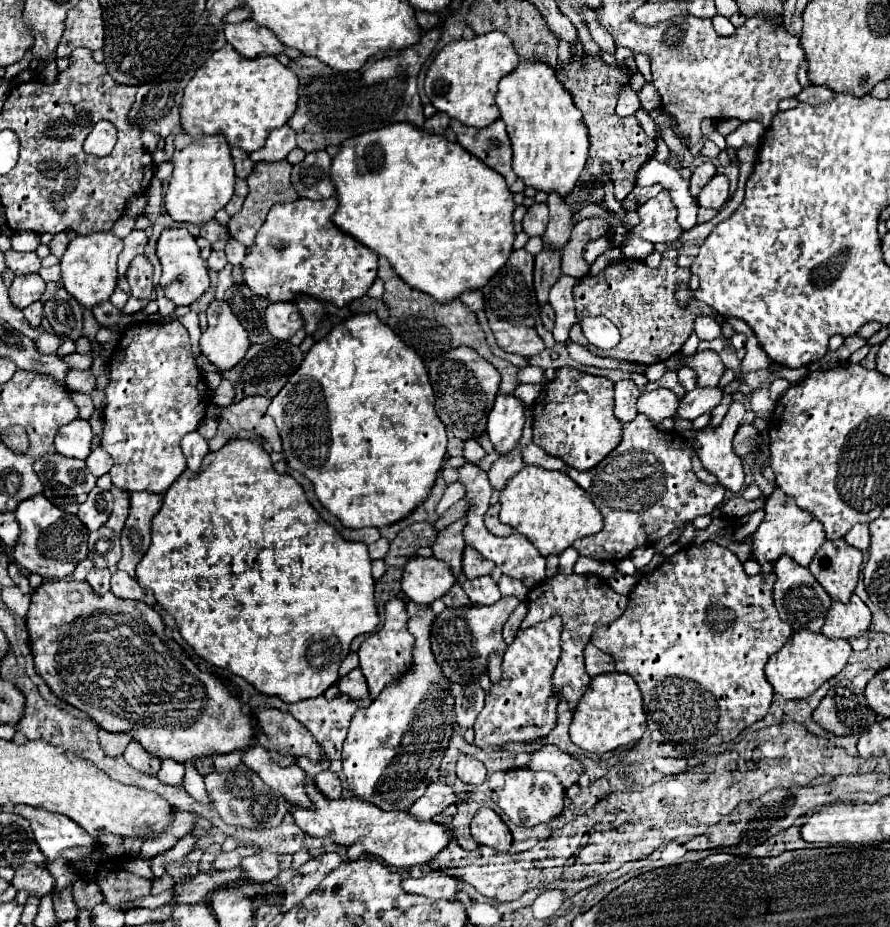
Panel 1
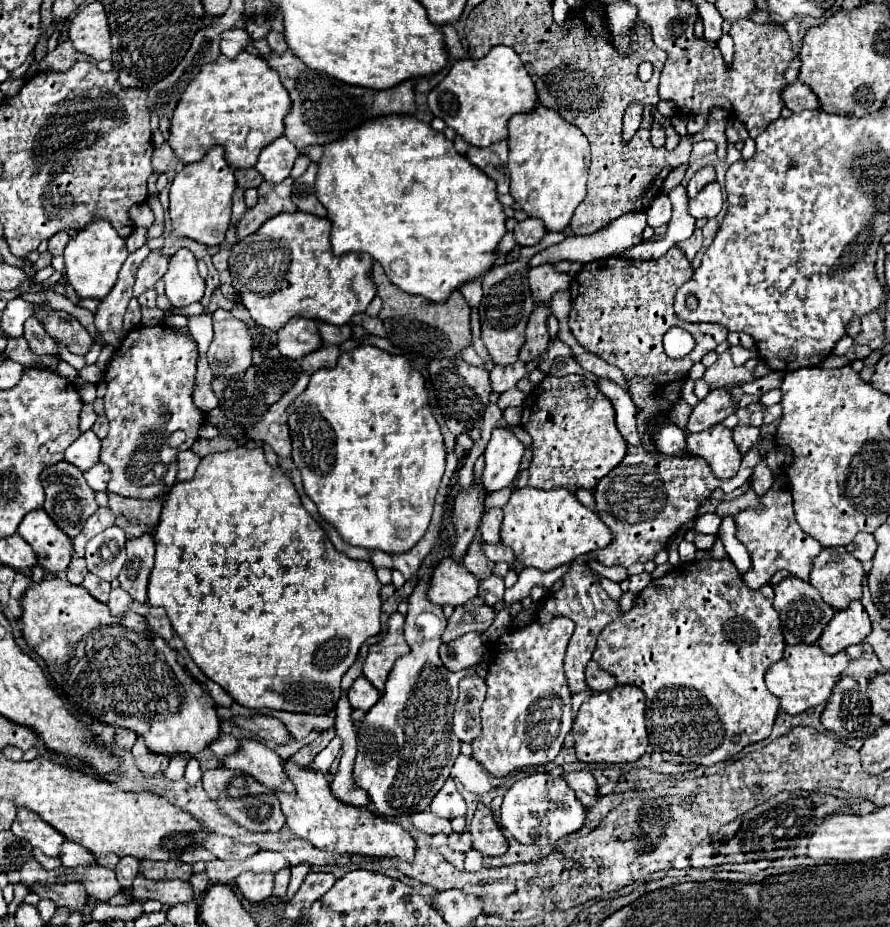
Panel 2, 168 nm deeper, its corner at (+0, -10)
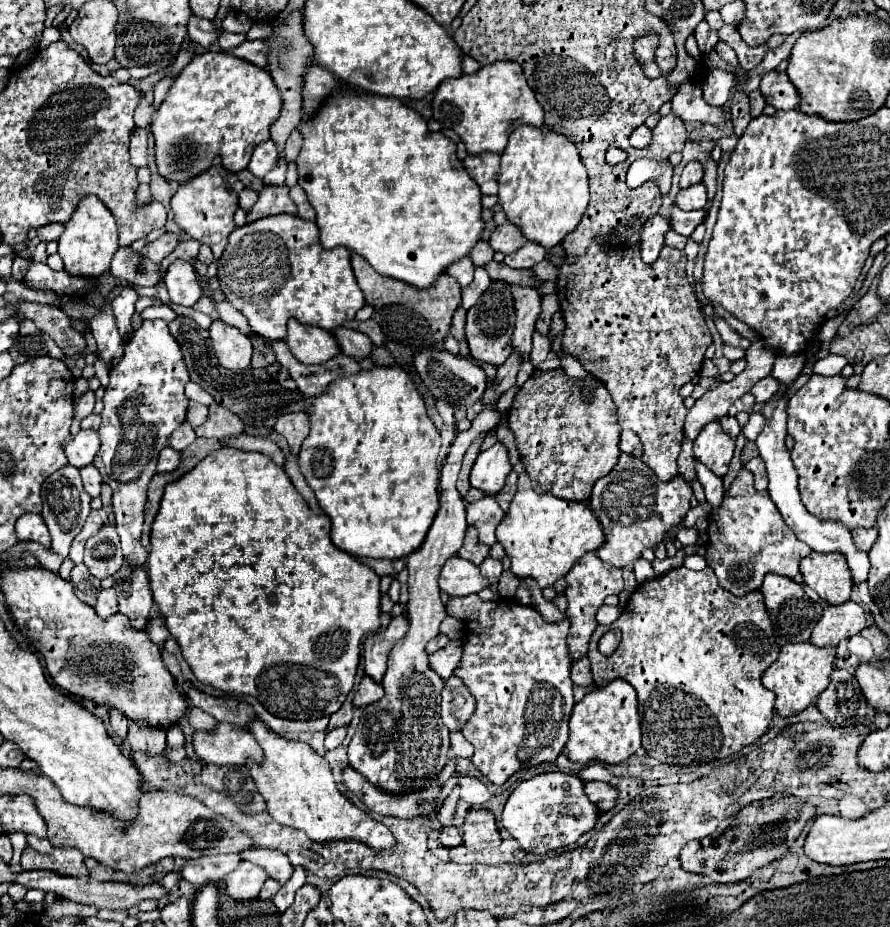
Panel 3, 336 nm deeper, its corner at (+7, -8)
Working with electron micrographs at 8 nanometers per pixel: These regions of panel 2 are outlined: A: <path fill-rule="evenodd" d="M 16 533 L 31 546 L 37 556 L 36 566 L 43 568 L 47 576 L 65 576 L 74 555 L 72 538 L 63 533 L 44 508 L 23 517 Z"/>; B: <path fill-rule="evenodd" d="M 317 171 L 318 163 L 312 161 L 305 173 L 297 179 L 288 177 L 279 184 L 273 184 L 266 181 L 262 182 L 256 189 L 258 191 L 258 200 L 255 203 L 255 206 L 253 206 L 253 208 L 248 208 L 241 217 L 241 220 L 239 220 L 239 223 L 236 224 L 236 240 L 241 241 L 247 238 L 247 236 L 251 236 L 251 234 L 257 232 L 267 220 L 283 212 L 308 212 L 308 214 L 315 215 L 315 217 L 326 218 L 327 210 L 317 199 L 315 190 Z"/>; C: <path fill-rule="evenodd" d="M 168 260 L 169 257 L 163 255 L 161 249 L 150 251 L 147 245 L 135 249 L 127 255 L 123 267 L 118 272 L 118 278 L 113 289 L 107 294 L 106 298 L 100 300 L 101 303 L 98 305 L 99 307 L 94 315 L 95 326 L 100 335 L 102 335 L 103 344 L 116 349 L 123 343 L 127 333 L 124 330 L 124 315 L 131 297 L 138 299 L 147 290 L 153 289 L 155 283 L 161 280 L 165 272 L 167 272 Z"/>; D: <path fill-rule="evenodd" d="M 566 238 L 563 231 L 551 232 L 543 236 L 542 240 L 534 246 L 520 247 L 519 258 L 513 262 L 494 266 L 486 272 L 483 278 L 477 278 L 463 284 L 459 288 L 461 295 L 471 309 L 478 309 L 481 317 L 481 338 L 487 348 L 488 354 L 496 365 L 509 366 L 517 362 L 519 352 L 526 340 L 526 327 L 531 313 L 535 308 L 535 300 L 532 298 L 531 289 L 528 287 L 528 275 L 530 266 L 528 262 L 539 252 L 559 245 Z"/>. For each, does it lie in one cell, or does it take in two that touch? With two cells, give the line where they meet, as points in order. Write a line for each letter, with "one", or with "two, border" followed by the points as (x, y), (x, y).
A: one
B: two, border (294, 179), (292, 181), (290, 198), (298, 210)
C: two, border (150, 251), (135, 271), (132, 286), (134, 296)
D: two, border (482, 278), (481, 298), (477, 306), (478, 308)

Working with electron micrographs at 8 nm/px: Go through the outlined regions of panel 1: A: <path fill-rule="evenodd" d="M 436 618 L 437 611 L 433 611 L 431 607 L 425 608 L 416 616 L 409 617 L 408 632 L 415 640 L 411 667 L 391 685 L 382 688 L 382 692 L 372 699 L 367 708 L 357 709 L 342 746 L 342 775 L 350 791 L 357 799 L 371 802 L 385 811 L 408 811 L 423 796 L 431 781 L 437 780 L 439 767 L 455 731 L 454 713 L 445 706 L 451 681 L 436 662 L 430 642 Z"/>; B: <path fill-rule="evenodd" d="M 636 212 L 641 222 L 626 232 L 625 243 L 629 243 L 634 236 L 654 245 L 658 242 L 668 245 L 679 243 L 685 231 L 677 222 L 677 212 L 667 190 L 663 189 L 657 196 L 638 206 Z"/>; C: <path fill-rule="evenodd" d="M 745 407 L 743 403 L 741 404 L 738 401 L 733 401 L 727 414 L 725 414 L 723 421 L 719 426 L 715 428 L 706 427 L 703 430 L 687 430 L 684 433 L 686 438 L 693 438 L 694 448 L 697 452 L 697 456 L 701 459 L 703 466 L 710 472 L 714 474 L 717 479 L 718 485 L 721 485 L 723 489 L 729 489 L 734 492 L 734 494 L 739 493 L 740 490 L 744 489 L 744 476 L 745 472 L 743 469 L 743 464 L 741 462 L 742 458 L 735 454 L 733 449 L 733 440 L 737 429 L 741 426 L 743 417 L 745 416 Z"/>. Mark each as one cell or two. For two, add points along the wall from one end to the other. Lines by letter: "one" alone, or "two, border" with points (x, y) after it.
A: one
B: one
C: one

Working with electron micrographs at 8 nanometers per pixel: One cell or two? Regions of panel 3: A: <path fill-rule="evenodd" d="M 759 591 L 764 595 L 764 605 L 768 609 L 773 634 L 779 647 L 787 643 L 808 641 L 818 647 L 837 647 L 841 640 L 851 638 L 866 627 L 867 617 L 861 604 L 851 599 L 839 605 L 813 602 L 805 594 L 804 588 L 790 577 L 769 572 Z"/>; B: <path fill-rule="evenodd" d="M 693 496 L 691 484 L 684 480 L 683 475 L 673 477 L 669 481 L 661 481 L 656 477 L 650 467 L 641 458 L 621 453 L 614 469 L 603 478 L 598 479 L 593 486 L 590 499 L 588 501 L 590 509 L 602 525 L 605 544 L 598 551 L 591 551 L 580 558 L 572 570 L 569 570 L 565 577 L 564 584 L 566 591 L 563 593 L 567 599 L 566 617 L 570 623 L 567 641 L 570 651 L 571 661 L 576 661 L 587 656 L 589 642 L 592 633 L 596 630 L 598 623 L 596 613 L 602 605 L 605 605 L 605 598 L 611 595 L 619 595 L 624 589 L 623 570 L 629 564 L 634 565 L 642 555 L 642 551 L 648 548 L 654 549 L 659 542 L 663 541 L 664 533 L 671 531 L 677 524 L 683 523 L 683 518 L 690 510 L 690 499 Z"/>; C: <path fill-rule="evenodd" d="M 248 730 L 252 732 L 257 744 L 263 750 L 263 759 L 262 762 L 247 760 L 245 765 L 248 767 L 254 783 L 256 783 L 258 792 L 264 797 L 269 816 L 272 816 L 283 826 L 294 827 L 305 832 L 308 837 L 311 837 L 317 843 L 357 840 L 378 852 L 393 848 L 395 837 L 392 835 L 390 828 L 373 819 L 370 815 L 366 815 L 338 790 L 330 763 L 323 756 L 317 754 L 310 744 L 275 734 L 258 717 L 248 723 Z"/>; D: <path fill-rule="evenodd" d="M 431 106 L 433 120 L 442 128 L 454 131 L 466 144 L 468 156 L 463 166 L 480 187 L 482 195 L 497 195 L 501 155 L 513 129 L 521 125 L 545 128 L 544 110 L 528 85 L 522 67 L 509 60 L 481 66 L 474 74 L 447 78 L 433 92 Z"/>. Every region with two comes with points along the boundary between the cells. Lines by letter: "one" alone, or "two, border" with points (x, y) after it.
A: two, border (824, 604), (821, 615), (811, 629), (810, 640)
B: two, border (597, 551), (596, 554), (602, 560), (621, 569)
C: one
D: two, border (501, 154), (493, 151), (484, 151), (468, 155)

